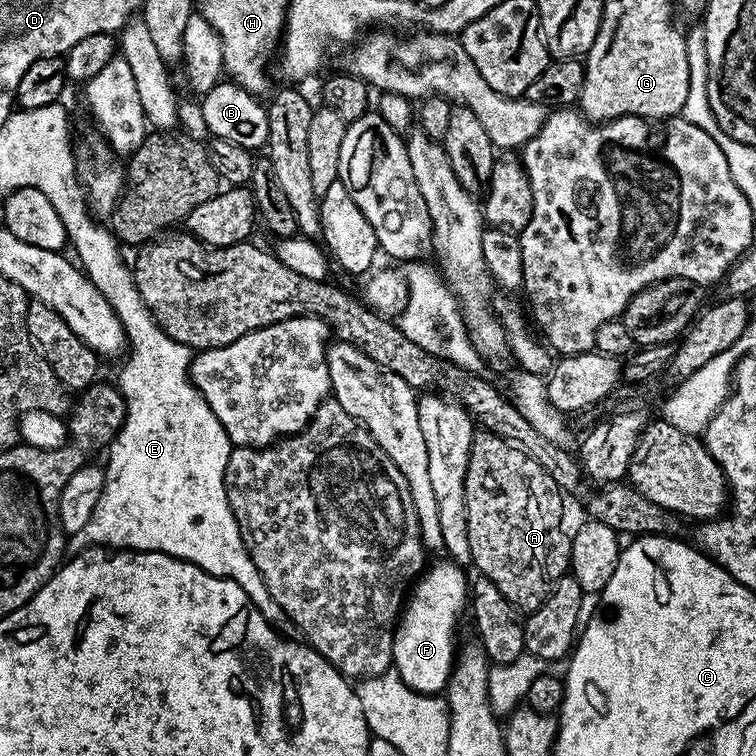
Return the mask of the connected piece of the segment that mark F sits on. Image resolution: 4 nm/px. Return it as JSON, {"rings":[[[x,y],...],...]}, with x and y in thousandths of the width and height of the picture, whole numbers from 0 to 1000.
{"rings":[[[589,743],[569,751],[549,769],[532,806],[519,839],[519,876],[532,902],[549,915],[582,918],[593,909],[593,894],[606,861],[603,824],[612,810],[615,813],[622,794],[622,767],[614,763],[615,753],[606,746]]]}

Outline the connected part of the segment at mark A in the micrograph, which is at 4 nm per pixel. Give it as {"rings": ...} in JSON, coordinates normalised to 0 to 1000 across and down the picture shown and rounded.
{"rings":[[[648,570],[626,575],[616,627],[623,750],[648,765],[689,811],[712,807],[737,770],[753,761],[757,710],[746,705],[746,664],[733,634],[689,591]]]}

